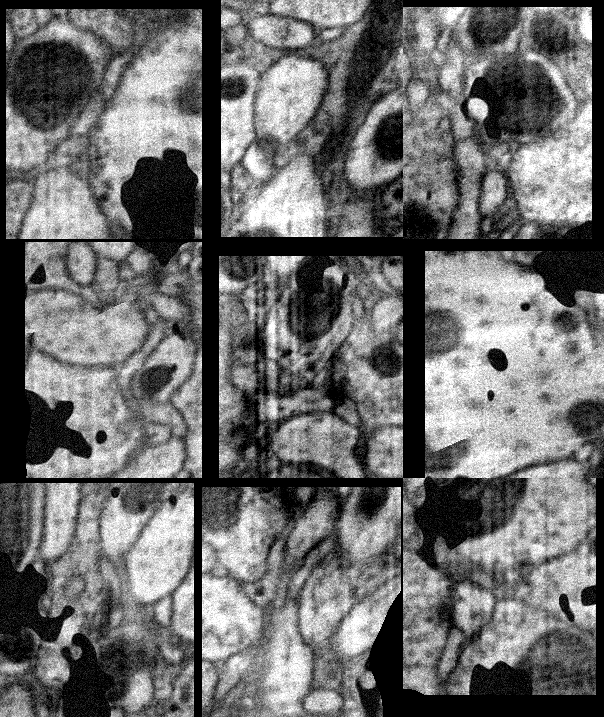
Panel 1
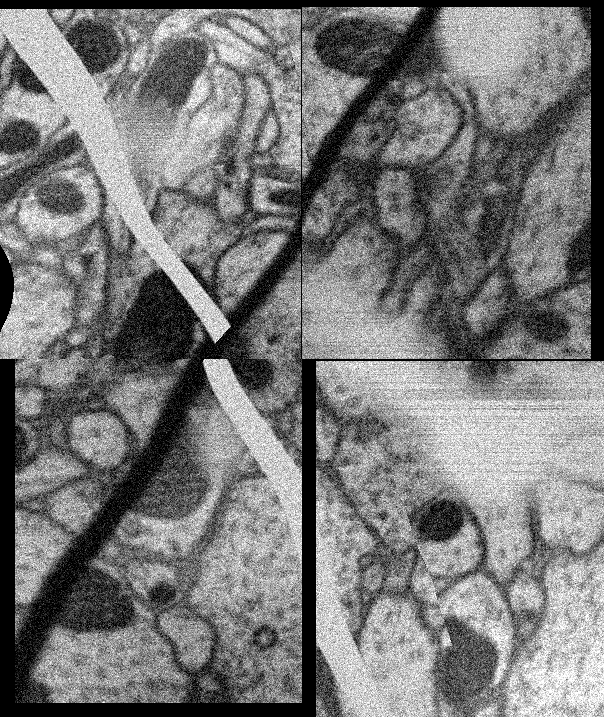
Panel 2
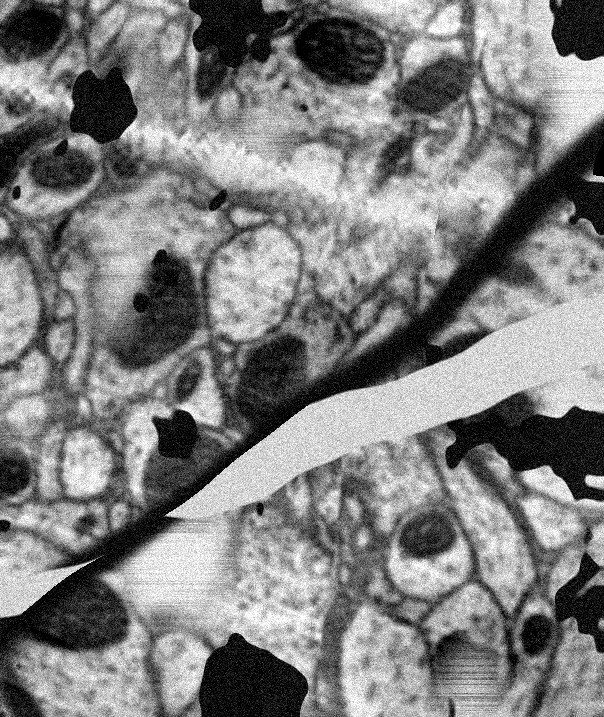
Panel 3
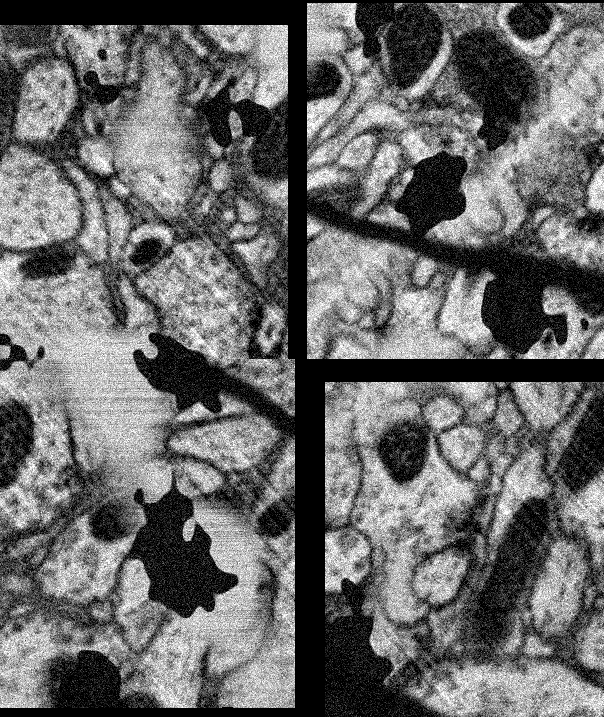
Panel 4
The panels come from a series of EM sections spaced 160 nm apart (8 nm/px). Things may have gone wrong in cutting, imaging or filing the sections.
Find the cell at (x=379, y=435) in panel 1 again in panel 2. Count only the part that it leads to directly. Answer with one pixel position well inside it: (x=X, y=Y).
(x=424, y=128)

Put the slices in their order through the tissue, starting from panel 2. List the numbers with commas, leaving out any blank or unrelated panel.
2, 3, 4, 1

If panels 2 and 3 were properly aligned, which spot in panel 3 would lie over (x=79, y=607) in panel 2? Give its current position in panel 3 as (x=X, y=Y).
(x=87, y=630)

